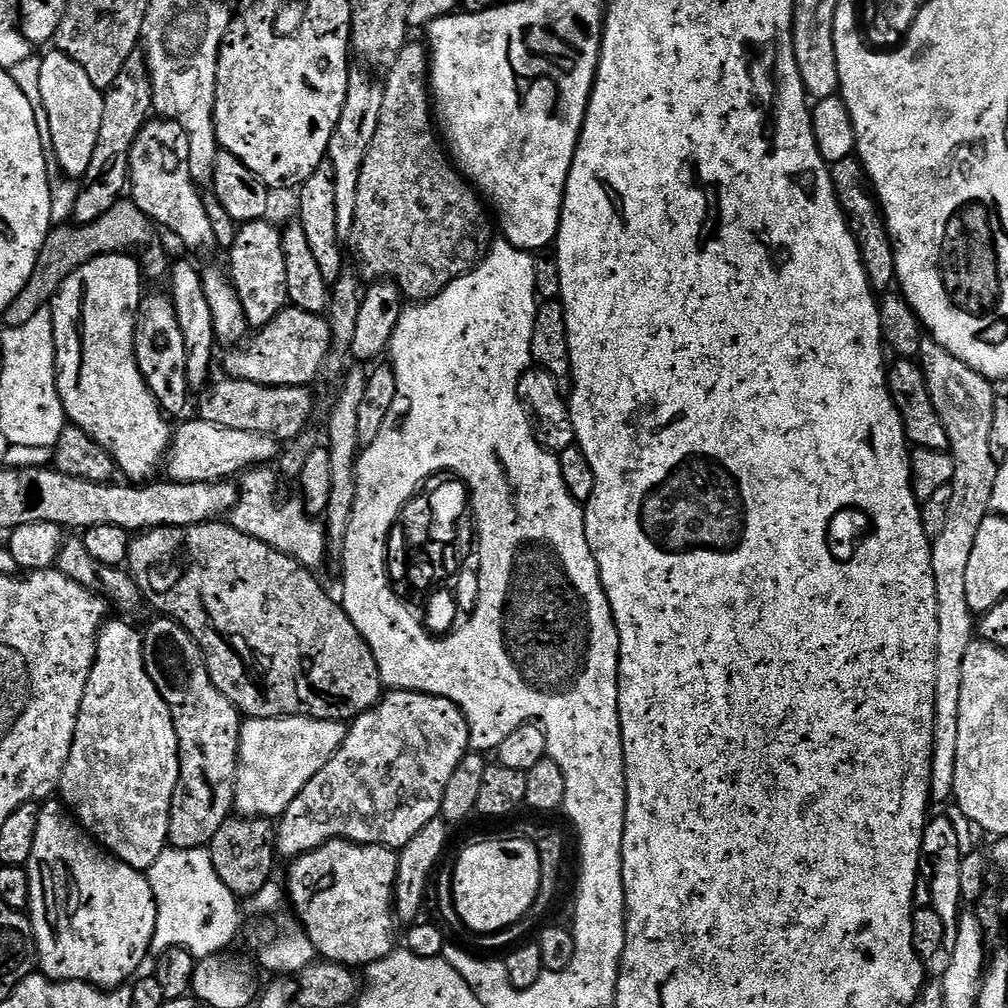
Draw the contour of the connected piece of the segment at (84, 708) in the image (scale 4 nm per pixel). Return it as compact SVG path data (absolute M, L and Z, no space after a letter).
M109 619L101 627L96 640L94 666L86 682L86 694L80 703L70 758L66 762L58 792L89 836L99 841L117 860L125 860L131 868L147 870L170 844L168 831L172 799L180 781L180 743L170 706L162 698L144 665L141 633L136 633L127 624L127 619L116 619Z

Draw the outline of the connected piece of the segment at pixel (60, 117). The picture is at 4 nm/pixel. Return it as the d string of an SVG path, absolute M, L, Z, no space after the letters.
M53 50L41 62L40 77L36 84L40 87L39 107L43 115L44 112L48 115L46 136L50 141L50 152L55 163L56 160L60 163L60 168L66 175L84 178L98 144L99 130L102 129L105 93L96 88L94 82L90 82L90 74L82 70L78 62L59 50Z

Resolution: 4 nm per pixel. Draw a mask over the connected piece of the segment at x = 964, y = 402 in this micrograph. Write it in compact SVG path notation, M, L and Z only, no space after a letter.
M924 338L918 363L928 384L934 410L948 435L948 448L956 464L950 485L952 509L944 520L944 533L931 541L934 582L938 598L938 638L936 639L935 744L932 751L931 801L953 797L954 770L957 764L959 700L962 699L962 658L974 639L974 613L966 598L966 566L974 548L975 535L990 515L998 461L991 454L991 424L995 418L997 393L984 376L978 375L937 340Z

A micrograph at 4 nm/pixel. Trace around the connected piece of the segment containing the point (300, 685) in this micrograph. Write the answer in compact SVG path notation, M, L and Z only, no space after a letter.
M209 522L182 526L181 528L149 528L131 541L128 549L127 567L136 584L143 592L143 599L157 608L157 613L174 619L183 626L198 642L210 670L214 686L228 698L245 717L257 720L278 720L282 716L313 716L316 720L339 720L351 722L357 716L368 712L382 699L382 685L378 674L378 662L370 646L358 634L354 622L350 622L348 613L339 603L328 597L328 592L315 580L313 573L292 557L272 549L270 545L256 540L244 532L233 528L228 522Z

